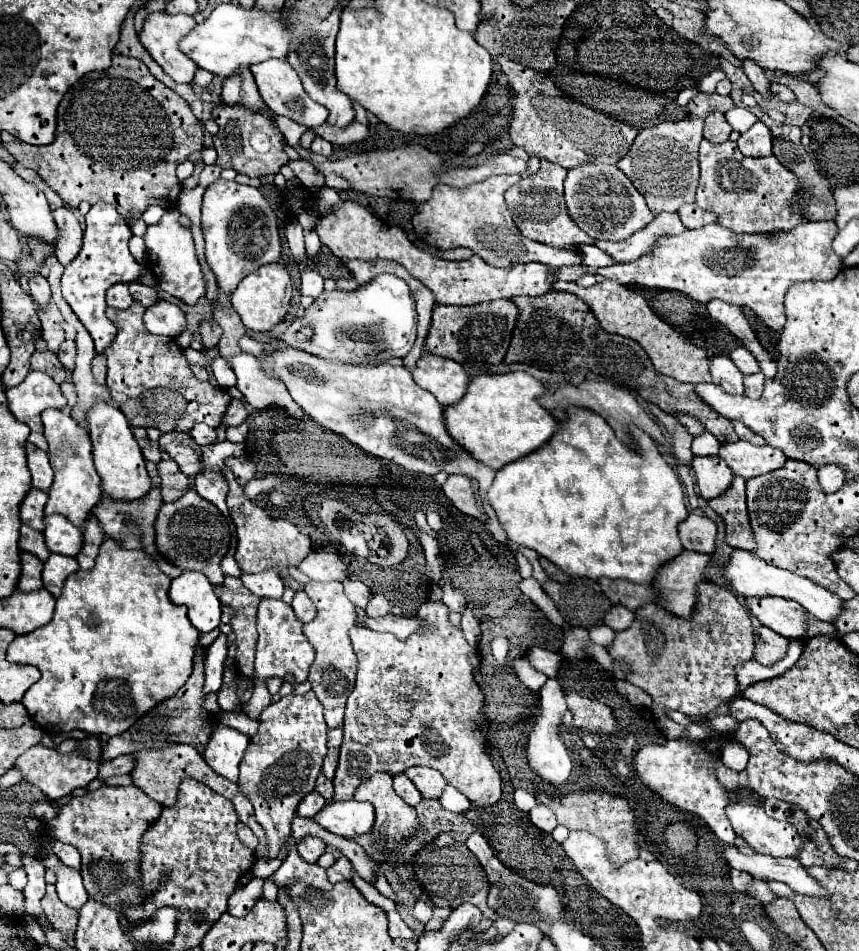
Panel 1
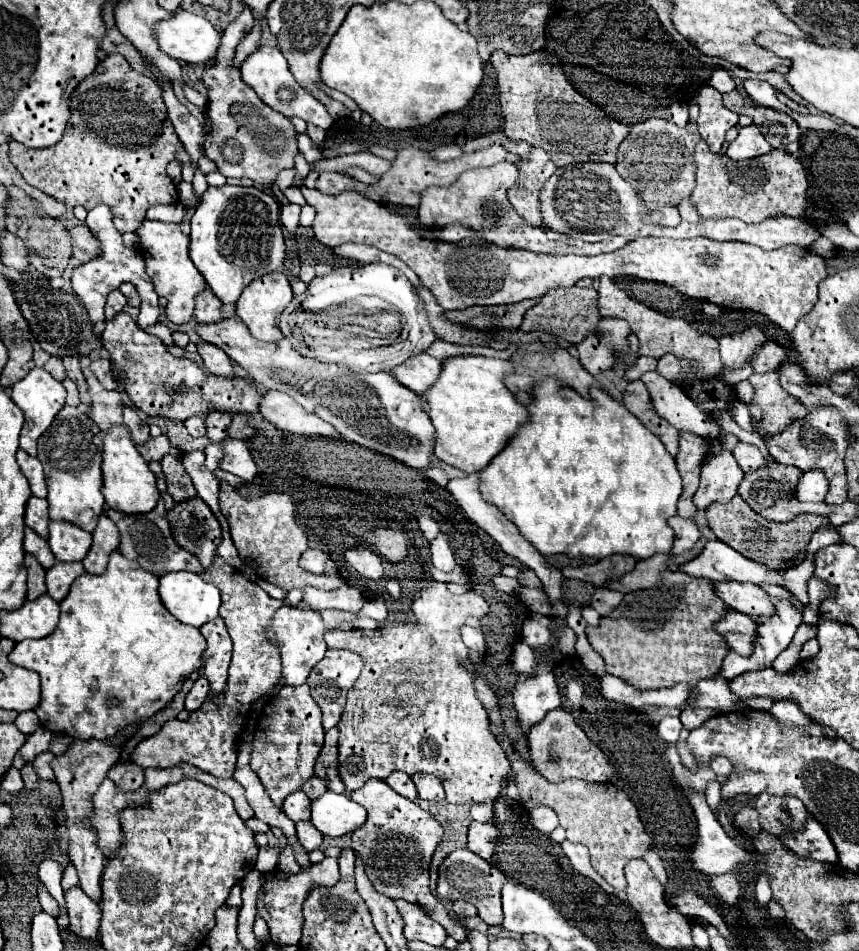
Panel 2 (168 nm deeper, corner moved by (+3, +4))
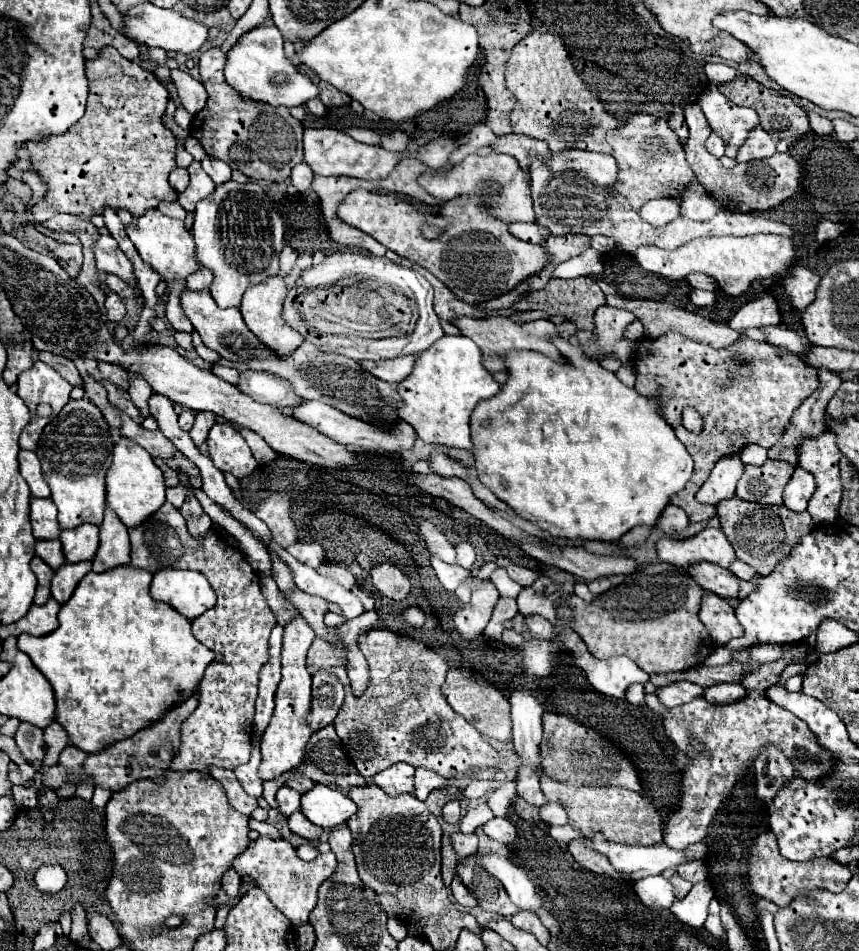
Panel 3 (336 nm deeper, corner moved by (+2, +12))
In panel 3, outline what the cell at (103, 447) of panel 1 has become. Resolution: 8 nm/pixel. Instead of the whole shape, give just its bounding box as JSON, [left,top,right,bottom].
[106,436,164,526]

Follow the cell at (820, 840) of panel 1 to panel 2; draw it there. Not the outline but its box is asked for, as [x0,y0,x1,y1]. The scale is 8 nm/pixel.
[755,794,807,834]

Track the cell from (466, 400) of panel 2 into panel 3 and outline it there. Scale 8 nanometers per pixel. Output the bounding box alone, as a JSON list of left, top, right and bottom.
[398,336,500,452]

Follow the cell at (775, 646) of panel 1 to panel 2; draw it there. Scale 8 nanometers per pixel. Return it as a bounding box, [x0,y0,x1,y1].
[715,610,757,656]

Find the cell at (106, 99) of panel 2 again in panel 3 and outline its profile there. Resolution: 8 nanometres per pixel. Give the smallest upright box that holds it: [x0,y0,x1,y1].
[24,46,178,222]

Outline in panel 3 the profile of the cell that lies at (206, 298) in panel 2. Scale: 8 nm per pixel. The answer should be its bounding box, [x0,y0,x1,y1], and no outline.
[188,268,214,292]

